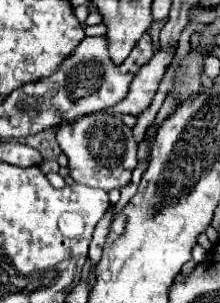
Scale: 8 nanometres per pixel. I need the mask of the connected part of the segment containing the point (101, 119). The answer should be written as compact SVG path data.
M96 112L80 116L78 120L66 120L56 126L56 140L62 152L68 156L70 176L84 186L102 188L110 192L112 188L122 188L130 182L132 170L136 168L136 148L132 130L114 114Z

